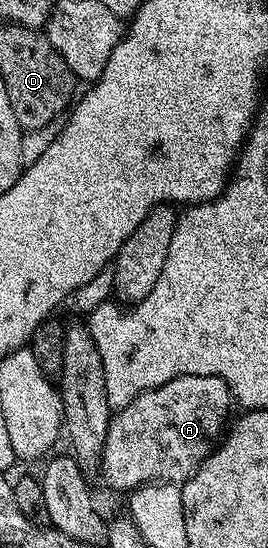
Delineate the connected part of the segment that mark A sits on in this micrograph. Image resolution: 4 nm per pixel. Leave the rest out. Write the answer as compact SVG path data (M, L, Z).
M185 375L164 385L140 393L127 407L111 418L108 437L104 441L100 475L110 487L129 493L147 484L181 485L217 448L228 427L232 396L230 386L220 377L211 375Z

